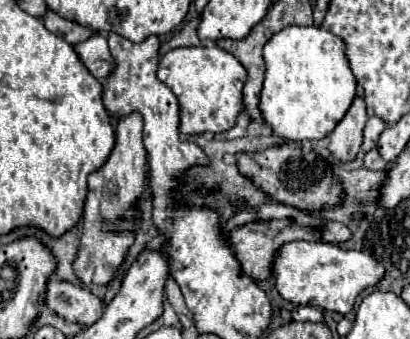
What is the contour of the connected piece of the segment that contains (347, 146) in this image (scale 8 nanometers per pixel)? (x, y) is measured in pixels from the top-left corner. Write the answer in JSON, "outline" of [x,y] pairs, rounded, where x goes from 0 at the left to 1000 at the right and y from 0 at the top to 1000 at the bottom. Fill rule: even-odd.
{"outline":[[[868,286],[834,345],[834,357],[820,369],[820,381],[805,392],[805,445],[829,475],[859,475],[883,428],[883,381],[893,363],[893,310],[883,286]]]}

